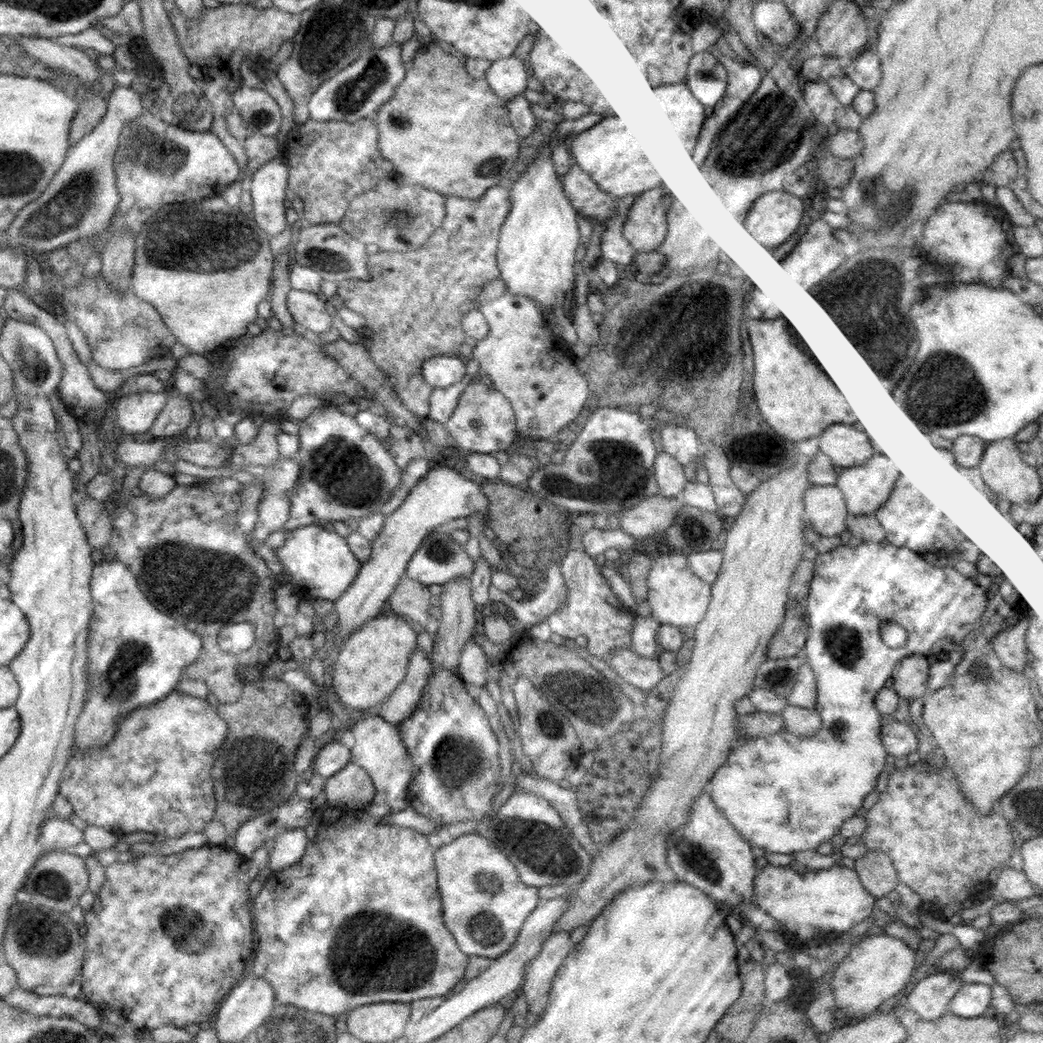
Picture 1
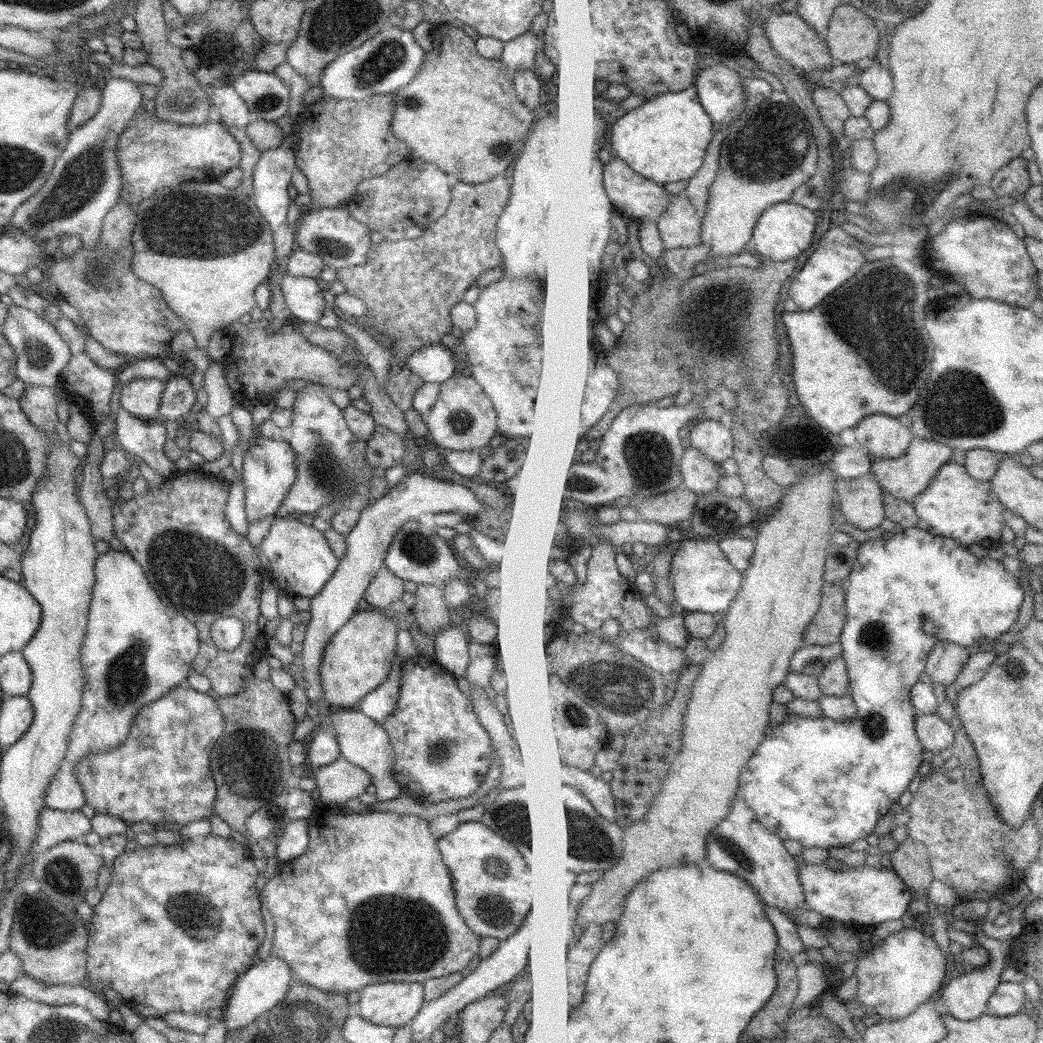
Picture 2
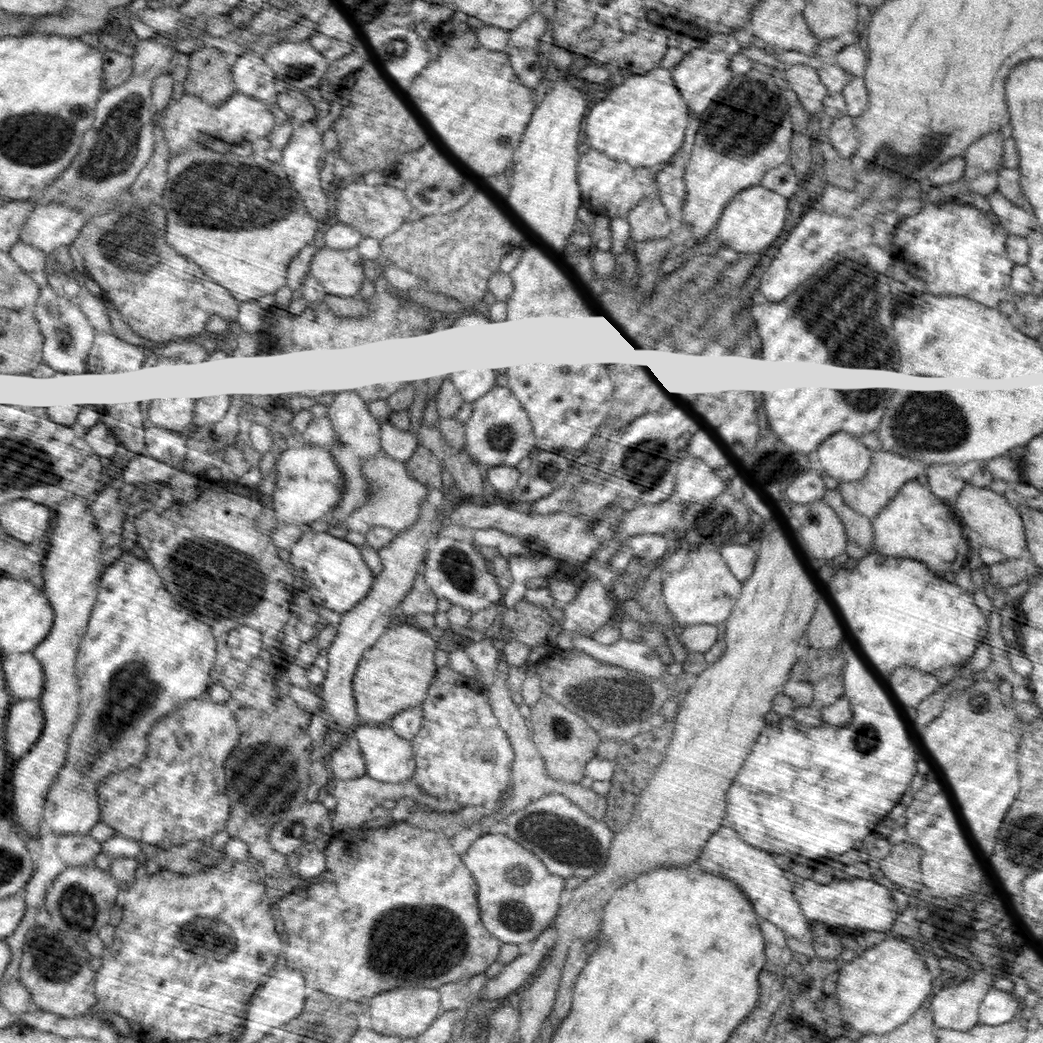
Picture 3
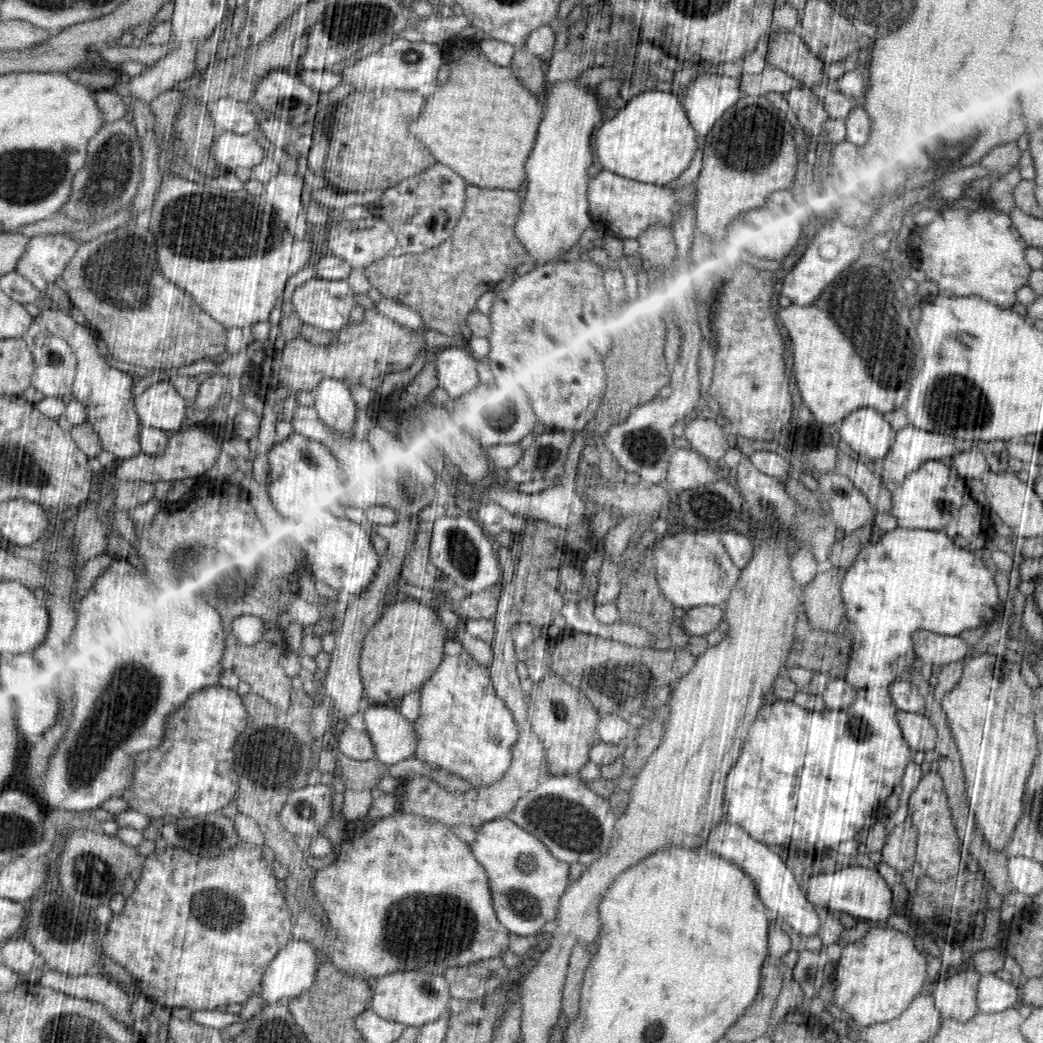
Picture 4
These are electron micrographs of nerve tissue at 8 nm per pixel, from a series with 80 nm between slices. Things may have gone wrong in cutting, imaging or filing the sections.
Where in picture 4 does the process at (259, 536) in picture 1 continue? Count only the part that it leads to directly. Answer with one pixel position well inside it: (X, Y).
(305, 477)

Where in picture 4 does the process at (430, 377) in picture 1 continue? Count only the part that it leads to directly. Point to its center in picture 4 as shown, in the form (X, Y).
(456, 368)

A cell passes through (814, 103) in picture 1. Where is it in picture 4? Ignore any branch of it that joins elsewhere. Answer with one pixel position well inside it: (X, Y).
(811, 111)

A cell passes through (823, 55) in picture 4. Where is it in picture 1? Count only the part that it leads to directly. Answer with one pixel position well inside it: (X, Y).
(843, 31)

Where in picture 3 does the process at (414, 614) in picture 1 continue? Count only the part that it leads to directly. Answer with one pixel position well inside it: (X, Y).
(421, 601)

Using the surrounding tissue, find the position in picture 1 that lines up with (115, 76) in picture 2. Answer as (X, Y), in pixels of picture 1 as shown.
(126, 81)

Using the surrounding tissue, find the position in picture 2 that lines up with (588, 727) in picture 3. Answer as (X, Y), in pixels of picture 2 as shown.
(596, 714)

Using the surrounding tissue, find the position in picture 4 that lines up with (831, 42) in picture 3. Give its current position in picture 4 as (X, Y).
(828, 68)

